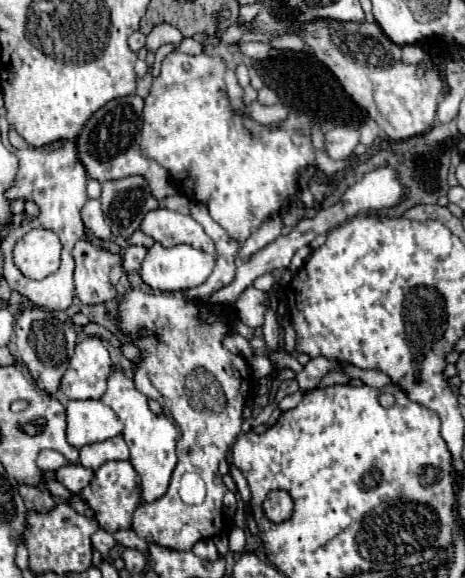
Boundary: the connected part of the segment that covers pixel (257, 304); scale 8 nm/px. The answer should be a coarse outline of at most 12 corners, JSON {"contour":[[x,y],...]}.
{"contour":[[254,286],[236,300],[240,320],[258,328],[264,324],[266,292]]}

